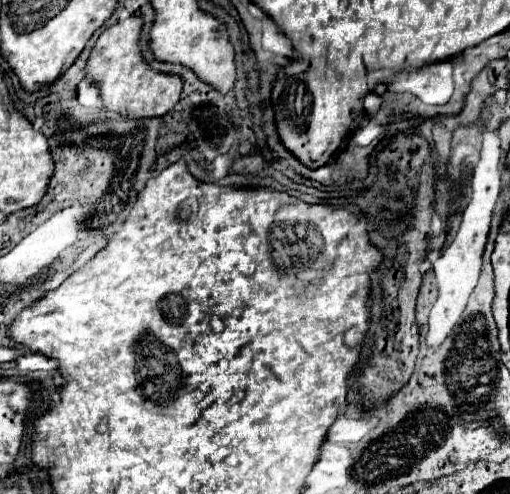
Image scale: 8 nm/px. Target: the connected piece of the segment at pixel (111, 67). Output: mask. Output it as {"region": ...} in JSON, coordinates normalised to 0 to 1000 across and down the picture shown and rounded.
{"region":[[[251,34],[220,55],[212,55],[192,75],[192,83],[173,115],[165,152],[169,152],[169,160],[176,160],[180,168],[192,172],[208,225],[227,229],[235,237],[255,237],[255,241],[322,237],[349,209],[353,188],[357,188],[357,164],[345,152],[306,148],[290,136],[290,128],[282,123],[282,115],[271,99],[275,63],[278,63],[275,34]]]}

